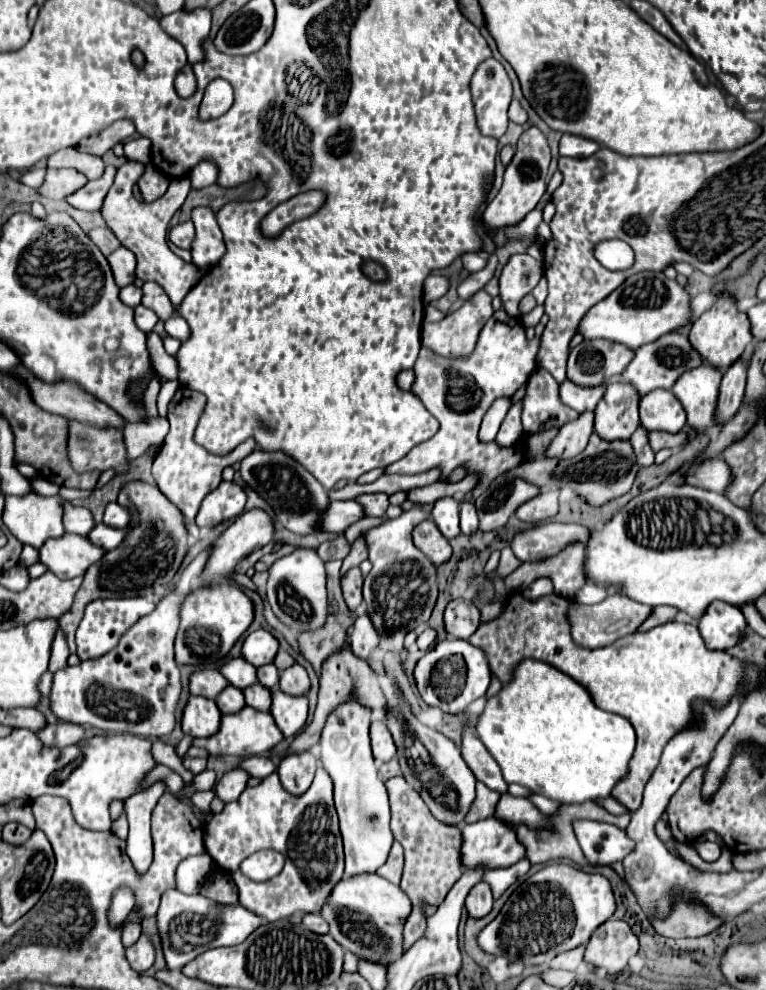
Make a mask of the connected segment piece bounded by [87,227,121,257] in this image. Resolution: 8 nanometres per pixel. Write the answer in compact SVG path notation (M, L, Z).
M99 227L99 229L91 229L87 231L89 239L101 249L101 253L107 257L109 253L113 253L117 247L121 247L121 243L117 241L117 237L107 229L107 227Z

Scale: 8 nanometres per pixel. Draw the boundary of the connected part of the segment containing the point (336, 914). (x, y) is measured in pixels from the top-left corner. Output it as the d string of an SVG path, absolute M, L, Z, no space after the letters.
M377 873L341 879L321 909L323 919L331 927L331 937L343 949L351 951L355 957L365 957L367 961L377 961L385 967L403 955L403 923L409 913L409 897L399 889L399 885L393 885Z

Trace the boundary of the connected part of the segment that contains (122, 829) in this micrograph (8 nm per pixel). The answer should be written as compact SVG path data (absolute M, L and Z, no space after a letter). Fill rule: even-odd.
M124 809L122 810L121 817L118 820L112 822L112 832L116 834L120 839L126 840L128 836L128 821L125 815Z

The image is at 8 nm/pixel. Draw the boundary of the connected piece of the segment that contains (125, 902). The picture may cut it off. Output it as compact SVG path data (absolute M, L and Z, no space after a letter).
M121 887L121 889L115 889L113 891L113 897L111 897L111 905L109 905L109 911L107 911L107 919L109 919L109 925L111 927L119 927L127 915L131 913L131 909L135 907L135 897L131 893L129 887Z

